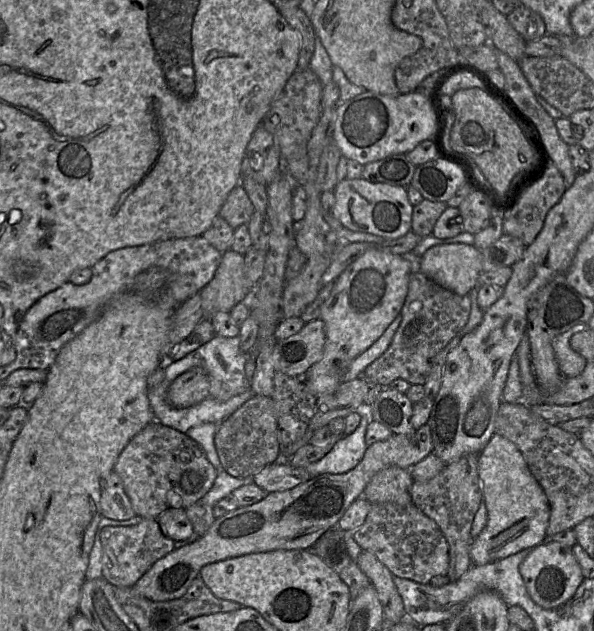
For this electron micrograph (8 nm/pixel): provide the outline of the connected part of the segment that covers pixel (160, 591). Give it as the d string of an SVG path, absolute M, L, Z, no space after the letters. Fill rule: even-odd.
M423 425L407 434L394 434L387 440L368 446L361 461L350 471L342 474L322 474L289 490L271 492L261 501L250 506L239 507L215 519L209 530L198 540L187 546L175 549L156 561L136 582L133 589L151 601L169 601L182 597L192 581L199 577L200 570L207 564L243 556L277 550L303 550L312 547L329 529L336 527L349 506L363 495L367 484L379 471L397 466L410 469L433 451L433 441L429 426Z

